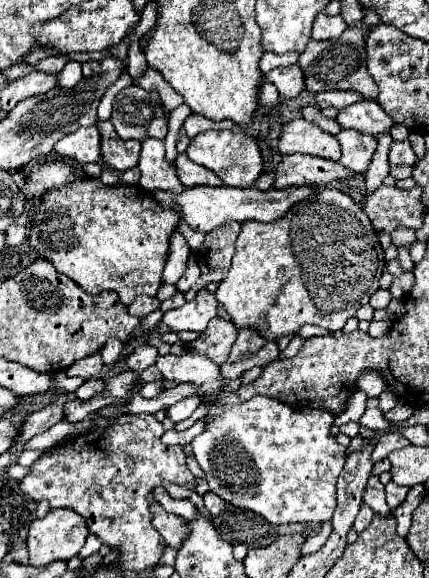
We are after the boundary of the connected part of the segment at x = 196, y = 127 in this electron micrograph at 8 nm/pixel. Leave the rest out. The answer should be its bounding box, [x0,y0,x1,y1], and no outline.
[184,113,236,139]

